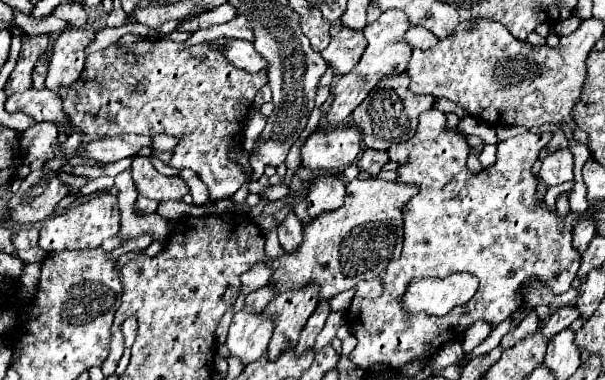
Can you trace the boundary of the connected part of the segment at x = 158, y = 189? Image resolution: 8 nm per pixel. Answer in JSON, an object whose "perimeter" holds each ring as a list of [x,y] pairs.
{"perimeter":[[[135,157],[131,171],[133,171],[135,185],[149,199],[155,199],[155,201],[181,199],[185,193],[189,193],[189,187],[181,177],[165,177],[157,173],[147,157]]]}

